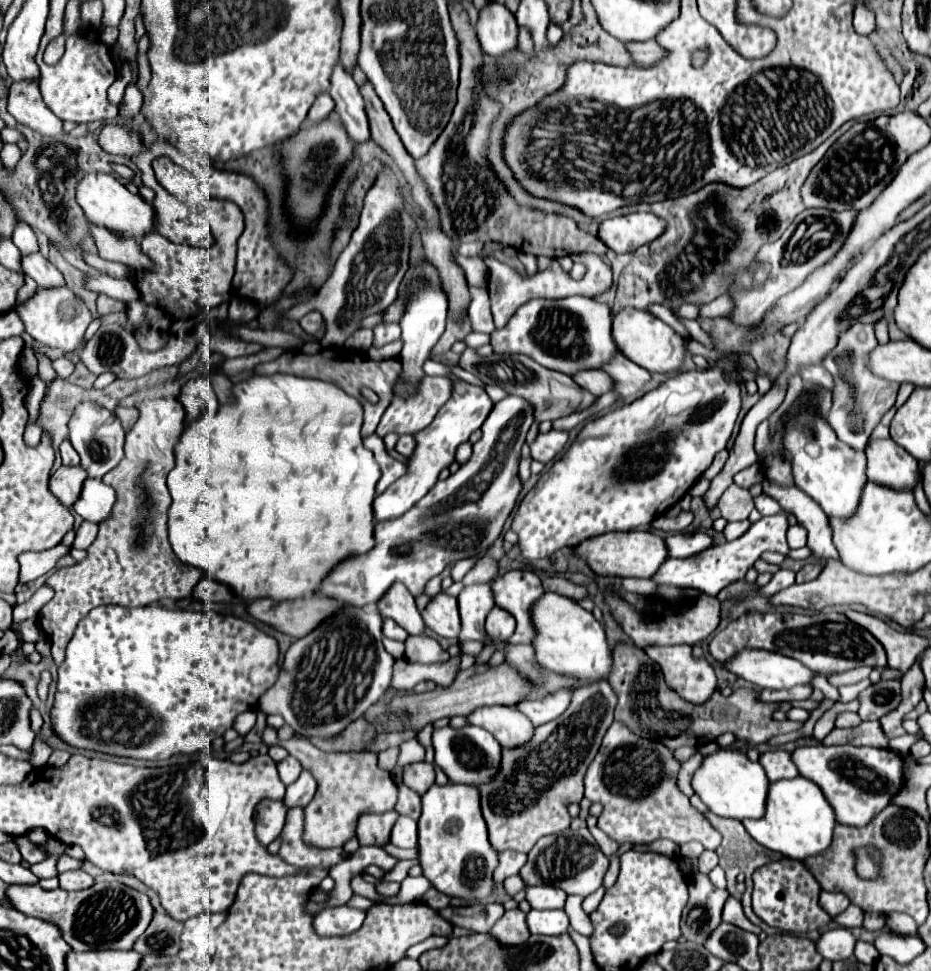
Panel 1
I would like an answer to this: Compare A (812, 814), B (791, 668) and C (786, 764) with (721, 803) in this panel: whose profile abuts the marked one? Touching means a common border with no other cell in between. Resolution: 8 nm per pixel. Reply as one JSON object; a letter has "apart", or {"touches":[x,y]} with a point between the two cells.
{"A":{"touches":[765,808]},"B":"apart","C":{"touches":[765,771]}}

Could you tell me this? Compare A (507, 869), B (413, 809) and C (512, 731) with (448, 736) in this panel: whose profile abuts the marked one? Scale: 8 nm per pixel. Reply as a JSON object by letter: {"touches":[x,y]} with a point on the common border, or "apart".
{"A":"apart","B":"apart","C":{"touches":[487,731]}}

